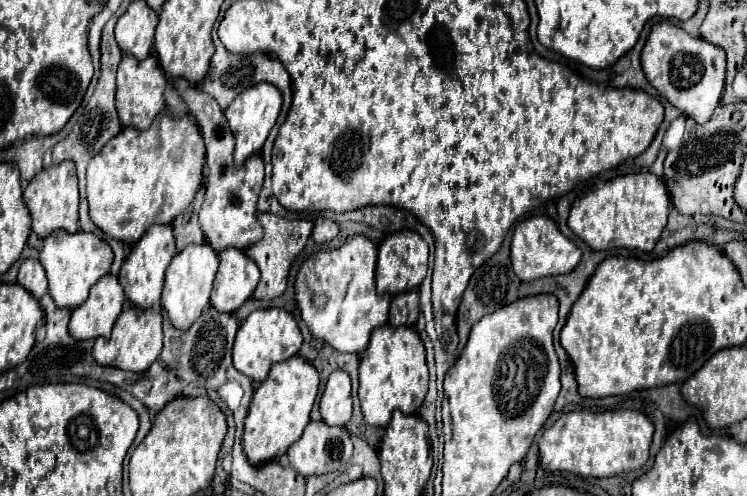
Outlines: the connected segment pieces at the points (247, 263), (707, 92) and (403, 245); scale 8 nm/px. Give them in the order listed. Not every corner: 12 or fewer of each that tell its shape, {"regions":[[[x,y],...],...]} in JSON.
{"regions":[[[223,250],[211,292],[233,314],[253,294],[259,268],[243,250]],[[671,20],[641,52],[649,84],[705,124],[719,106],[725,50]],[[399,230],[379,244],[377,292],[419,288],[427,242]]]}

